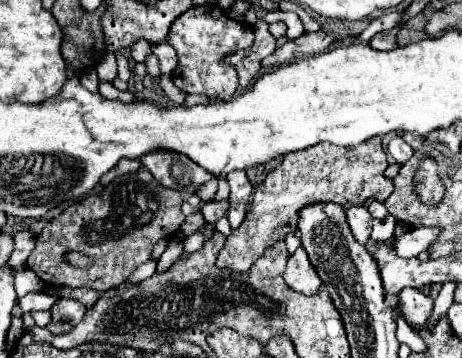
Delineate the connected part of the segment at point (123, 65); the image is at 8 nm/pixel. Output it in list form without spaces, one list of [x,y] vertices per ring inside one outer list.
[[[115,53],[117,65],[118,65],[118,77],[124,82],[128,82],[128,80],[132,76],[132,71],[129,68],[129,59],[122,53]]]

